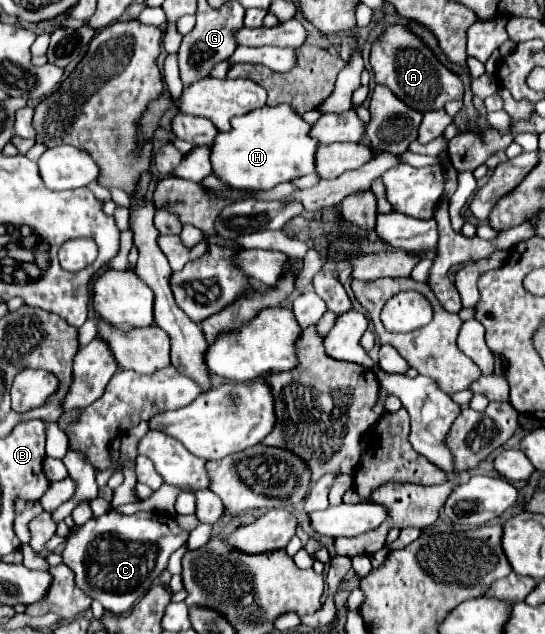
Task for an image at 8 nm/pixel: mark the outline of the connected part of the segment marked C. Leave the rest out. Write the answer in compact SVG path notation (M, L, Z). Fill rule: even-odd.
M107 512L97 520L87 520L63 550L63 562L75 572L75 584L93 600L101 602L113 614L125 614L151 588L153 580L167 568L169 556L187 542L189 534L181 530L173 516L157 512L121 514Z

